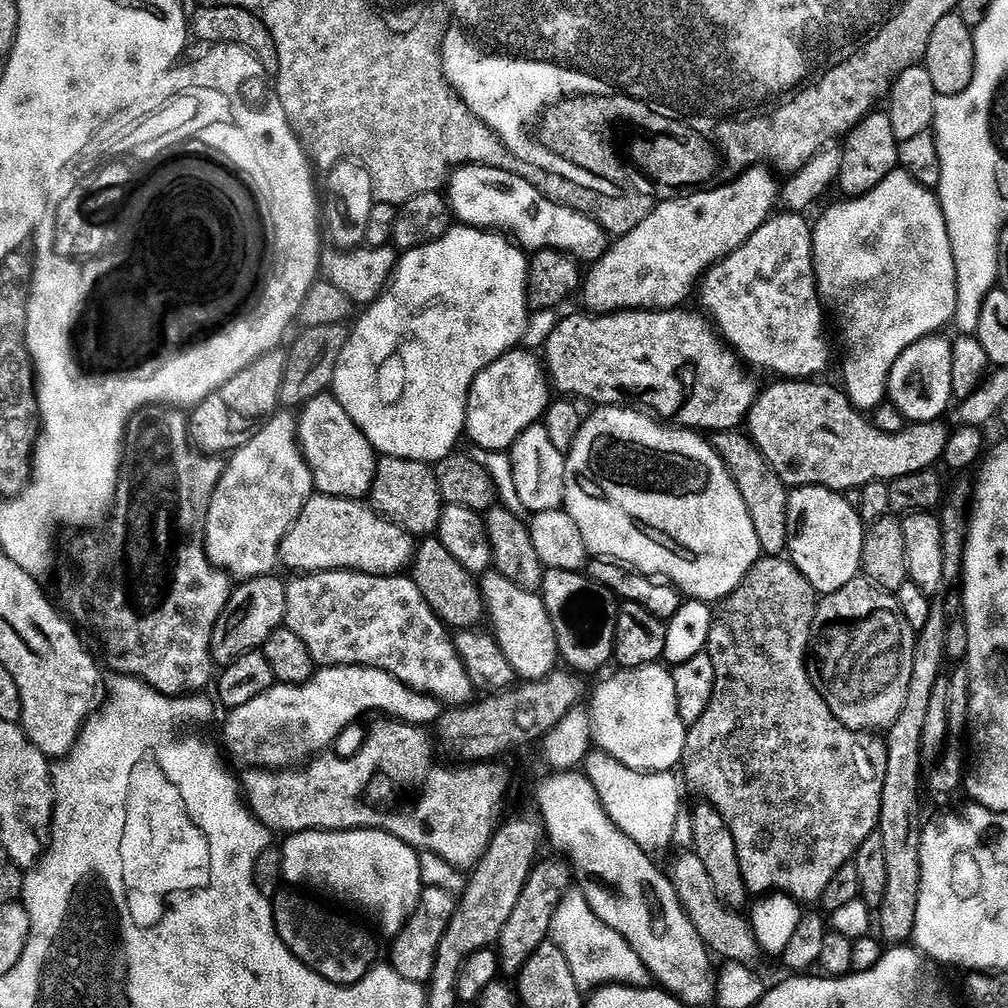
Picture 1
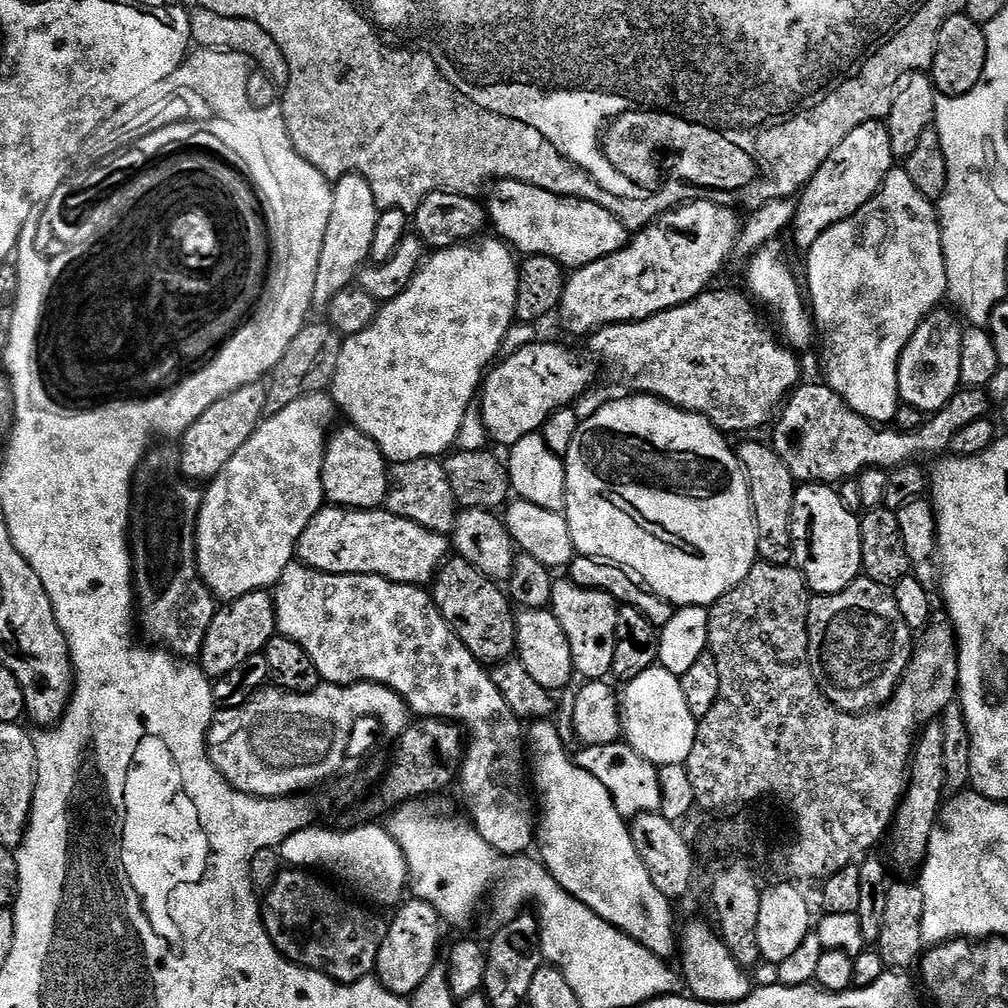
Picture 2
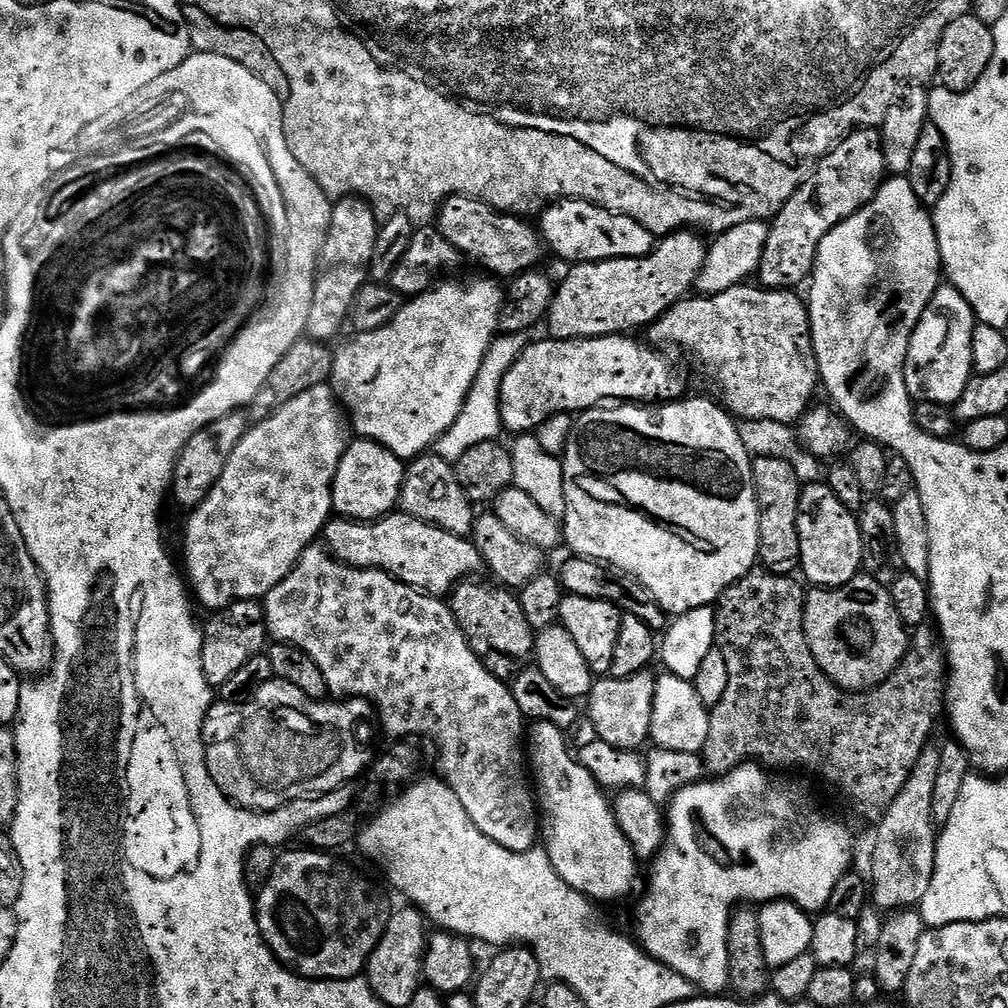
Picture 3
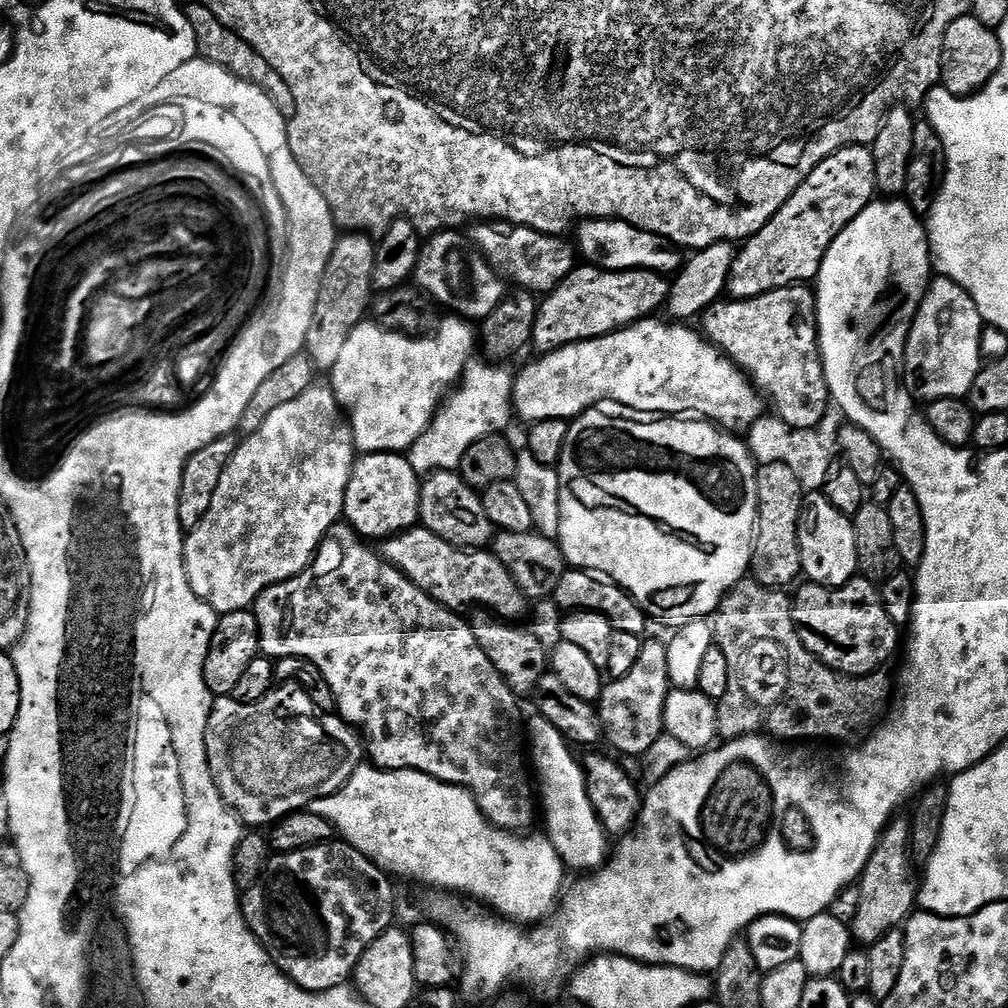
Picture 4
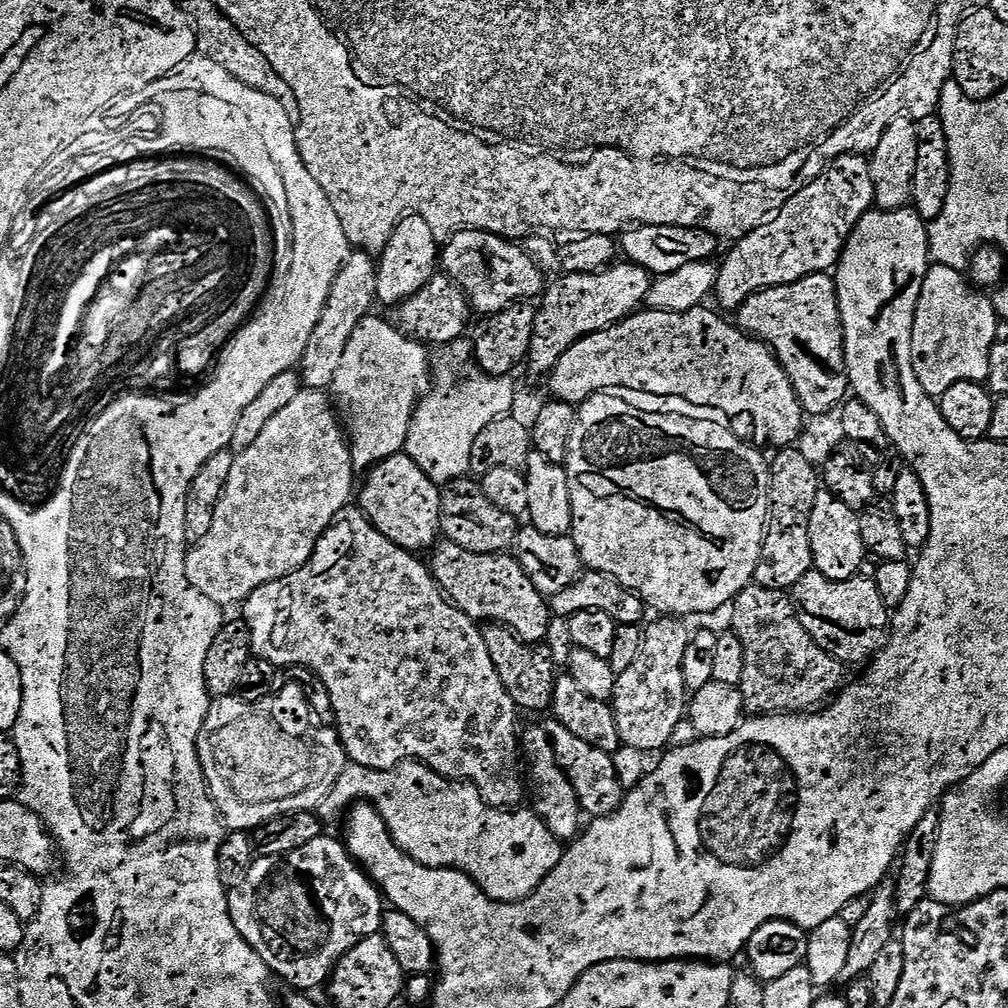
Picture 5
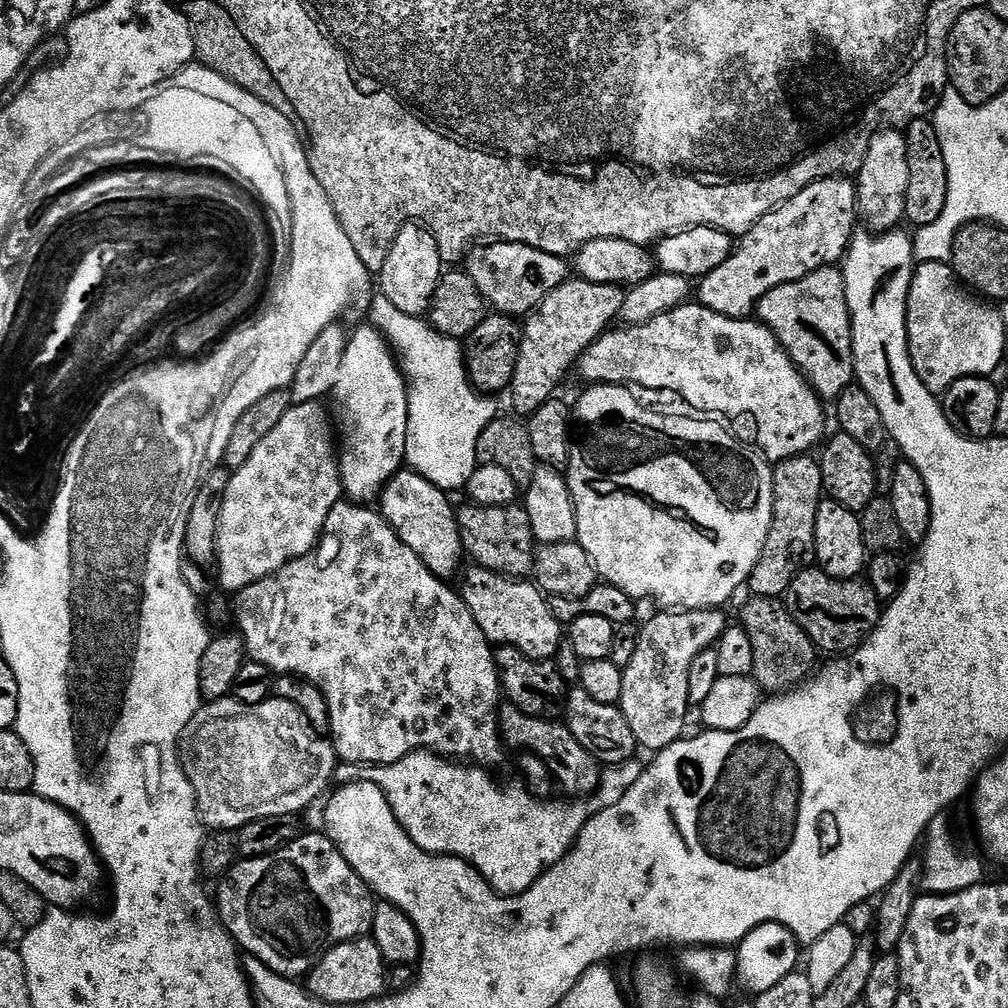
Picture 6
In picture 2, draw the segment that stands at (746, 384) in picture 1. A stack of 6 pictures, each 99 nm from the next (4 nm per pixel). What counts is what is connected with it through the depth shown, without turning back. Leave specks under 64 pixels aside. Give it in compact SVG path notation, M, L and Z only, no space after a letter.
M706 290L690 302L667 308L645 320L607 324L591 333L586 343L610 371L625 376L636 387L633 389L637 393L655 396L657 400L665 400L684 412L704 416L725 434L752 434L755 428L762 427L777 415L778 409L801 383L800 360L796 357L799 355L778 339L757 305L743 291L712 291Z

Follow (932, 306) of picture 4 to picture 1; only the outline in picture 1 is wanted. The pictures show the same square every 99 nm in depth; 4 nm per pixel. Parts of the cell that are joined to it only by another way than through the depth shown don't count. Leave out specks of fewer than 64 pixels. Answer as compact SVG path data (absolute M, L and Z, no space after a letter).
M944 334L923 336L914 346L910 346L894 362L892 373L888 375L888 396L894 406L904 415L905 421L921 424L939 420L945 414L948 403L953 403L951 374L953 359L951 339Z

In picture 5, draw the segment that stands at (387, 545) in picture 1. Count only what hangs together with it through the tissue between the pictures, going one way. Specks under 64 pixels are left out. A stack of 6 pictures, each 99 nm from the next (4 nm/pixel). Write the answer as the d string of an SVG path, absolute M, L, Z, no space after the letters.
M446 538L431 549L430 555L433 580L462 614L477 622L495 622L501 628L509 628L524 643L533 646L547 637L550 623L548 601L511 555L474 554Z

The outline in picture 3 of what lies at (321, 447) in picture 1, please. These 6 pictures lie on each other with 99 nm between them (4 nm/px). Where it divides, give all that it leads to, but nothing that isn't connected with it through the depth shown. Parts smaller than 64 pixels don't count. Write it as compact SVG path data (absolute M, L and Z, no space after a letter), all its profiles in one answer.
M356 438L351 441L338 462L338 474L332 483L332 510L345 520L371 522L387 516L399 505L400 491L404 485L406 464L376 440Z

